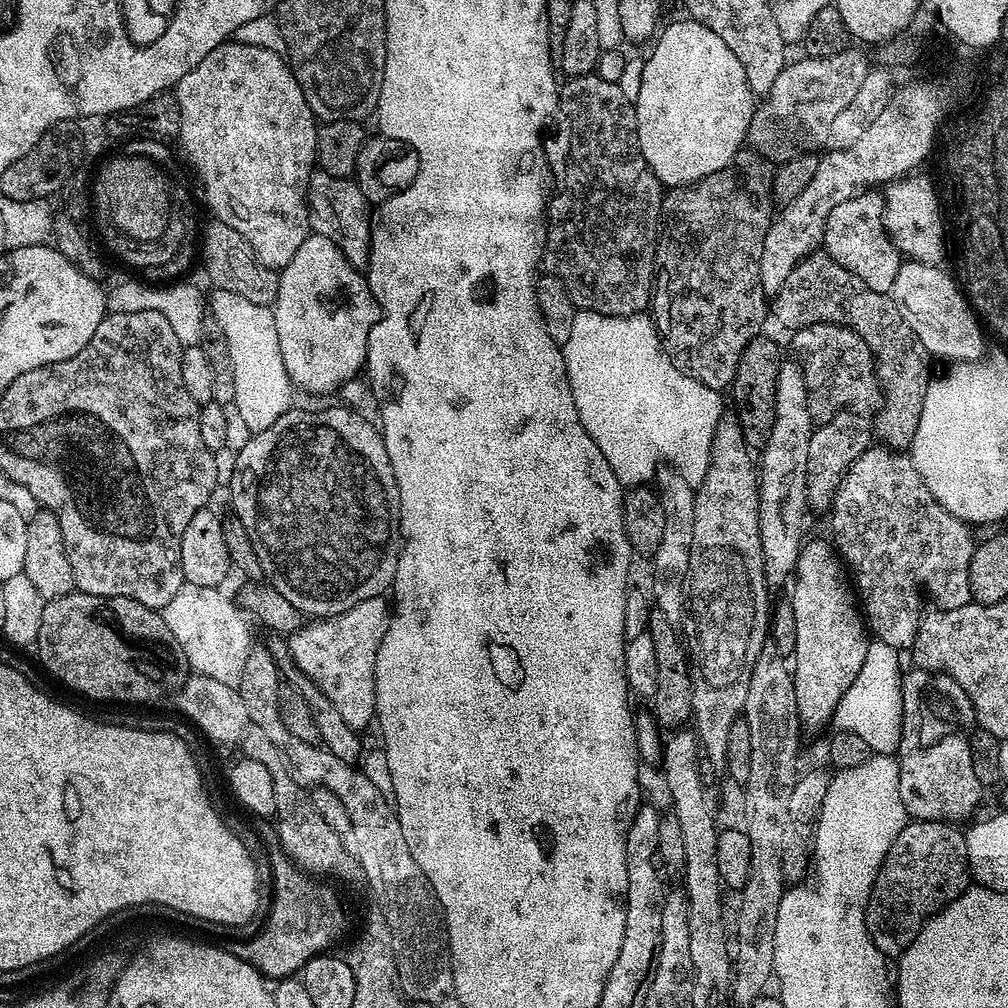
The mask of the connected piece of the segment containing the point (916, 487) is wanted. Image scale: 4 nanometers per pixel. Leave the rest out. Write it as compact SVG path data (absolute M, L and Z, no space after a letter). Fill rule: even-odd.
M887 446L867 448L842 478L836 497L832 499L831 516L832 536L836 539L834 548L851 579L856 579L854 588L863 619L871 635L886 642L886 646L894 646L897 650L911 649L920 629L920 595L924 588L936 599L935 607L940 610L954 610L973 603L968 581L971 558L978 545L976 540L972 541L973 529L963 520L954 518L954 514L950 514L950 510L942 507L934 494L930 494L911 455Z

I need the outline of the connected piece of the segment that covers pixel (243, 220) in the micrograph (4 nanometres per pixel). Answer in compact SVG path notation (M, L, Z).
M225 42L220 44L186 78L176 83L174 95L180 113L179 143L200 175L204 200L219 223L238 230L268 268L284 268L294 258L298 246L310 235L308 222L308 183L316 163L318 121L312 115L300 83L280 52L258 46Z

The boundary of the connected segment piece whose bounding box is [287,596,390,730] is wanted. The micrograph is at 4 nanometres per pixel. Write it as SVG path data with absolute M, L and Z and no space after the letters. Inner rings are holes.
M384 596L366 598L350 610L337 616L329 616L319 622L308 622L287 637L288 649L294 662L308 677L330 698L330 702L346 718L351 728L364 730L368 723L373 723L376 714L376 655L378 646L388 629L390 604Z

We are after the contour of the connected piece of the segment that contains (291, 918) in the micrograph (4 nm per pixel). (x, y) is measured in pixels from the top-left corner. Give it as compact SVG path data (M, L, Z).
M280 896L280 900L270 900L269 909L268 916L263 921L268 932L260 928L249 940L236 940L230 944L230 951L257 968L261 976L279 982L295 977L304 969L308 952L316 948L316 936L308 936L308 920L304 920L302 902L296 896L288 896L288 900L284 900L284 896Z

